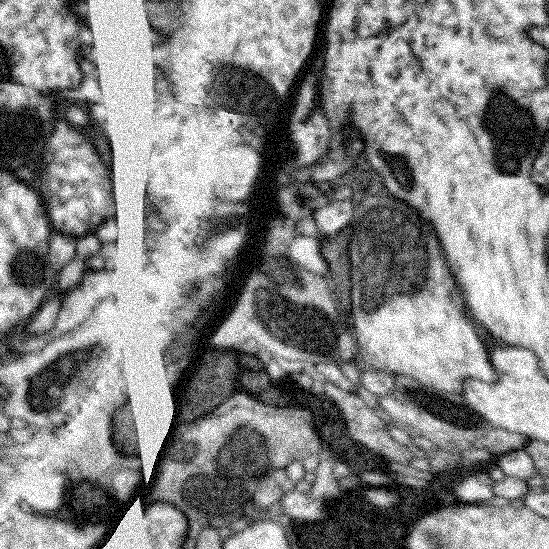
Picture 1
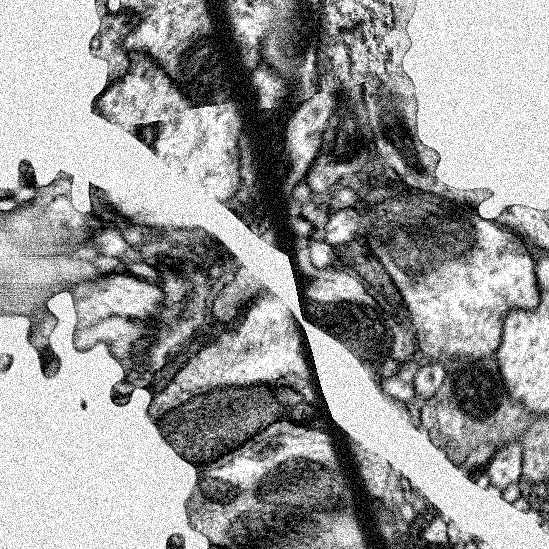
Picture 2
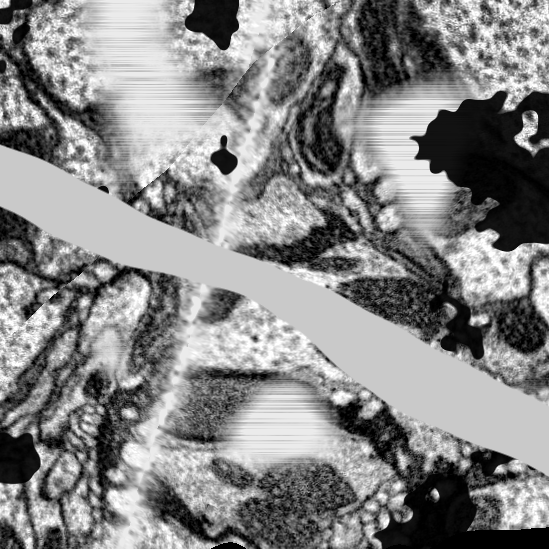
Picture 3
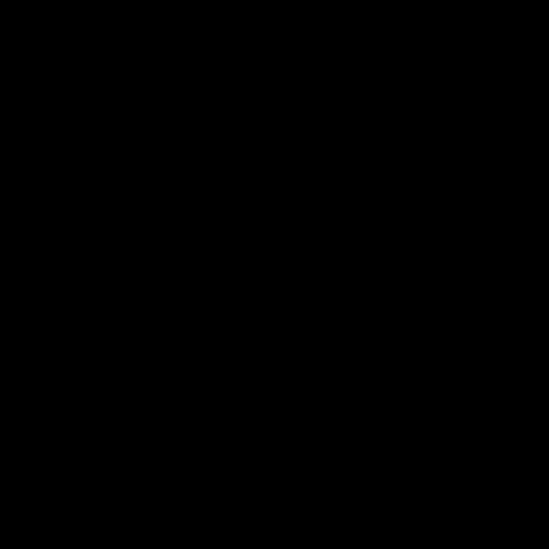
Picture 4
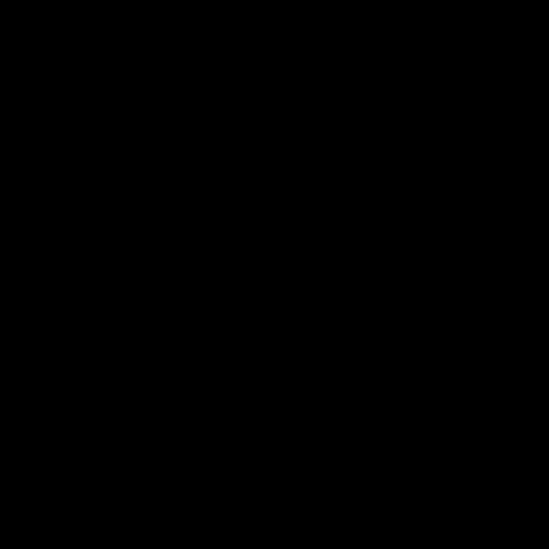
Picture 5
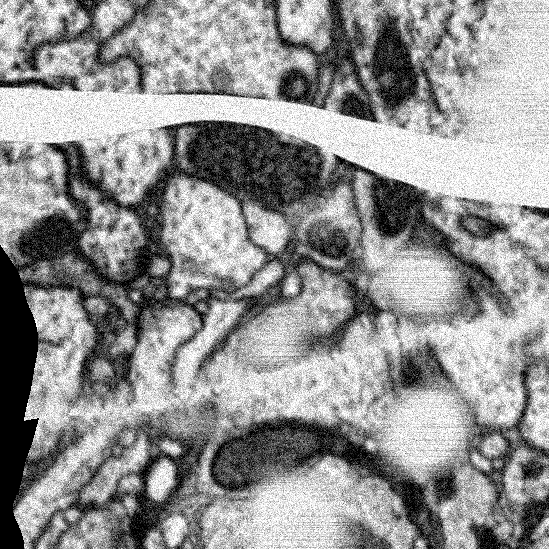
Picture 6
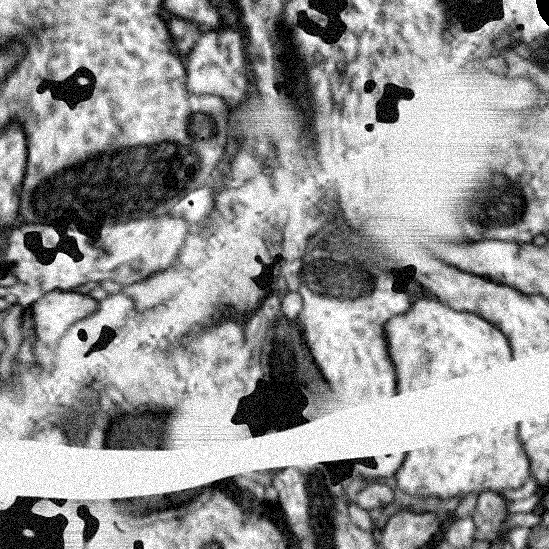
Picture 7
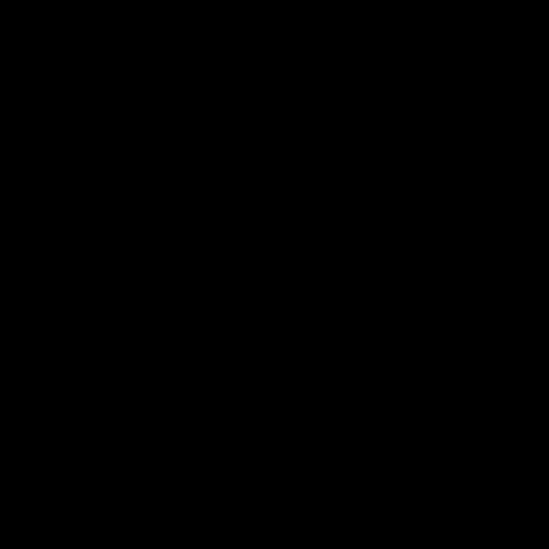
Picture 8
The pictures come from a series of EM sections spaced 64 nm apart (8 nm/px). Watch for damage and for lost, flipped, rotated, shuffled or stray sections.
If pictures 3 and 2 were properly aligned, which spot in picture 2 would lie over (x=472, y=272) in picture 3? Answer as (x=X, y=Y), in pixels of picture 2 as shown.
(x=431, y=316)

